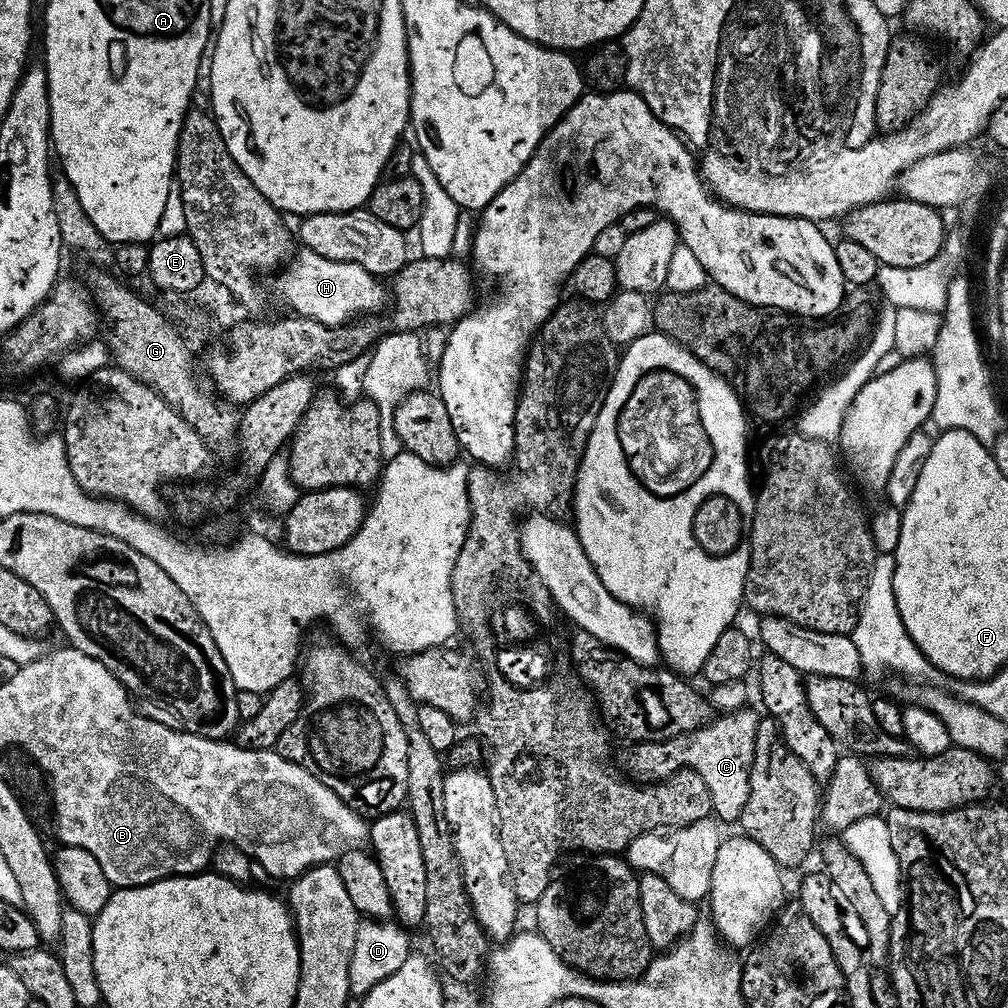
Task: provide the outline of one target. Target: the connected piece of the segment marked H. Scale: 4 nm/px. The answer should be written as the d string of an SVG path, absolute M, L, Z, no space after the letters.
M307 250L297 251L279 269L276 292L289 304L291 311L298 316L308 316L311 320L326 326L340 327L359 317L361 314L376 314L386 304L386 288L379 279L367 272L362 266L345 260L322 258Z

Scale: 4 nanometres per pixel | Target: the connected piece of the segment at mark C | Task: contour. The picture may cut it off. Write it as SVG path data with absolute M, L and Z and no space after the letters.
M747 707L717 715L708 724L662 742L639 741L624 756L623 771L636 782L655 782L670 778L683 768L694 770L710 790L712 812L717 821L735 825L750 794L750 766L754 758L754 738L760 716Z

